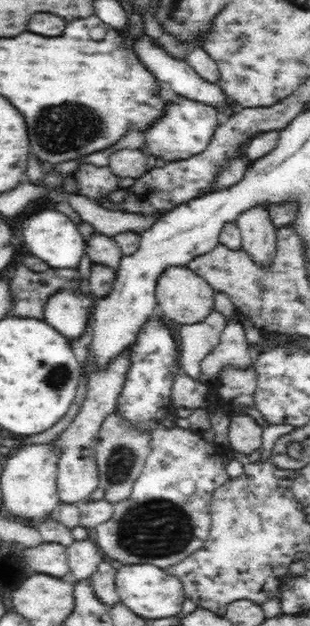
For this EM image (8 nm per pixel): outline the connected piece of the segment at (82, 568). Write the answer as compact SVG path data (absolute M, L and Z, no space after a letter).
M89 538L74 541L67 547L68 566L70 566L70 578L73 581L84 581L103 563L100 549Z

